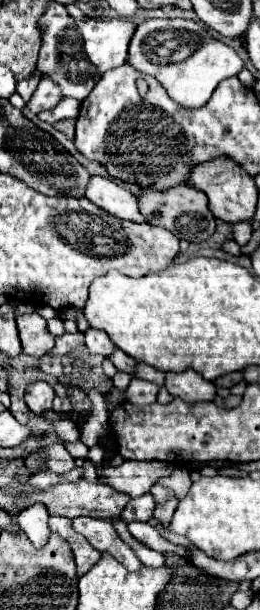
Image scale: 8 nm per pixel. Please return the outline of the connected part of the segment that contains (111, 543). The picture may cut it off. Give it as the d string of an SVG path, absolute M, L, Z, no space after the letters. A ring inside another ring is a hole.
M78 517L72 521L74 531L84 535L92 547L96 547L100 553L110 553L116 561L120 561L128 571L138 571L142 567L136 553L126 545L120 535L116 533L114 525L102 519L90 519L90 517Z

